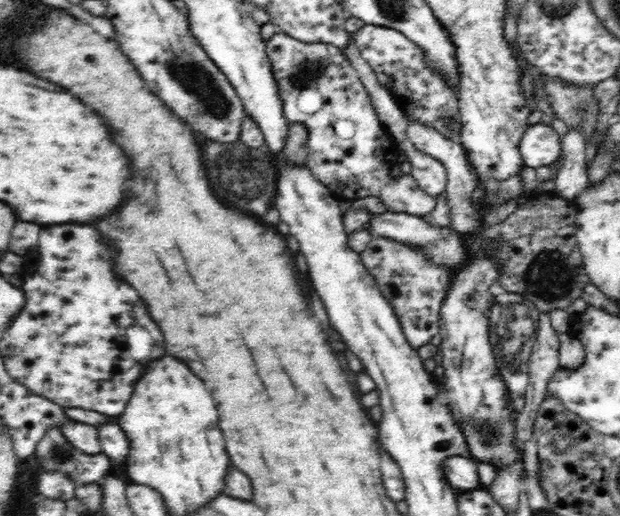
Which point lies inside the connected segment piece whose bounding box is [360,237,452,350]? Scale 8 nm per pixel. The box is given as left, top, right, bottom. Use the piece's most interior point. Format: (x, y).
(415, 287)

